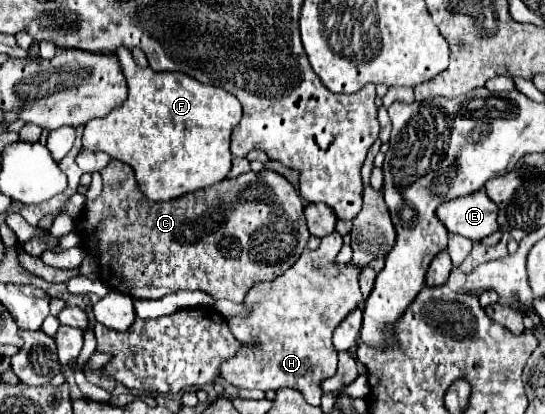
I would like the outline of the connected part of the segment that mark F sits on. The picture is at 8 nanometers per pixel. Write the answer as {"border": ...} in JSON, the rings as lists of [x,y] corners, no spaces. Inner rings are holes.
{"border":[[[124,45],[118,47],[112,55],[120,61],[120,69],[126,77],[128,99],[122,105],[114,107],[108,115],[90,119],[84,125],[82,149],[104,151],[112,159],[130,165],[136,173],[140,191],[148,201],[170,201],[180,195],[224,181],[232,167],[230,133],[242,117],[240,101],[232,93],[218,89],[214,85],[204,85],[184,73],[164,73],[152,71],[150,67],[138,67],[132,59],[130,49]]]}

